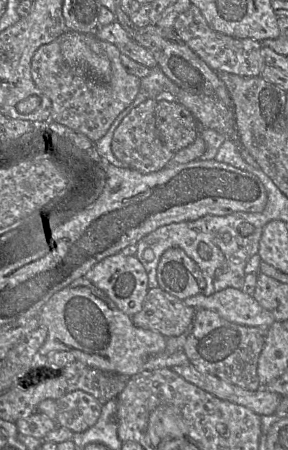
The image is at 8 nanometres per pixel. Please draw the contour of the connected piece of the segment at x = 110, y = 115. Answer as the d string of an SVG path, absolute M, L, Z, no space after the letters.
M59 41L40 46L31 60L31 76L36 87L51 101L51 120L87 136L93 143L109 130L117 116L126 109L140 91L141 79L128 73L121 62L117 45L99 41L112 68L111 80L100 82L86 70L70 65L63 57Z

